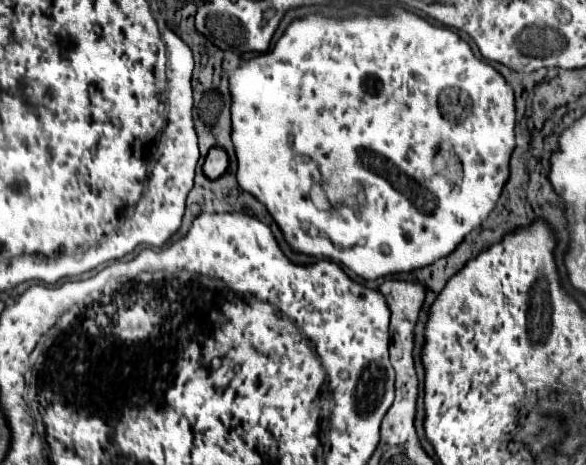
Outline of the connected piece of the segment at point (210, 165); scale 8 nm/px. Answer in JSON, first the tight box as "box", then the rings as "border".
{"box":[203,147,229,179],"border":[[[213,147],[209,151],[209,155],[207,155],[207,159],[205,159],[205,165],[203,165],[205,171],[203,173],[205,173],[207,179],[217,179],[217,177],[221,177],[225,173],[227,165],[229,165],[229,161],[227,161],[225,151],[219,149],[219,147]]]}

